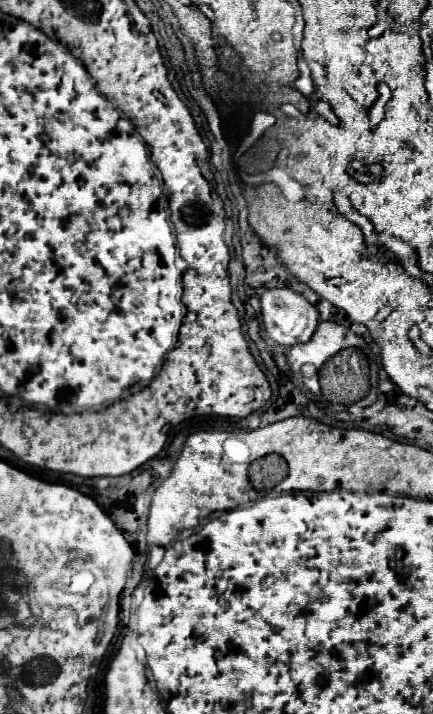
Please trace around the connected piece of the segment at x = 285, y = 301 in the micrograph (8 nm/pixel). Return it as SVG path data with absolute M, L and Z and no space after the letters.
M274 288L266 290L260 298L262 304L262 320L264 320L264 332L270 340L274 340L278 346L298 346L312 338L316 326L318 326L318 310L304 300L300 294L292 292L290 288Z

